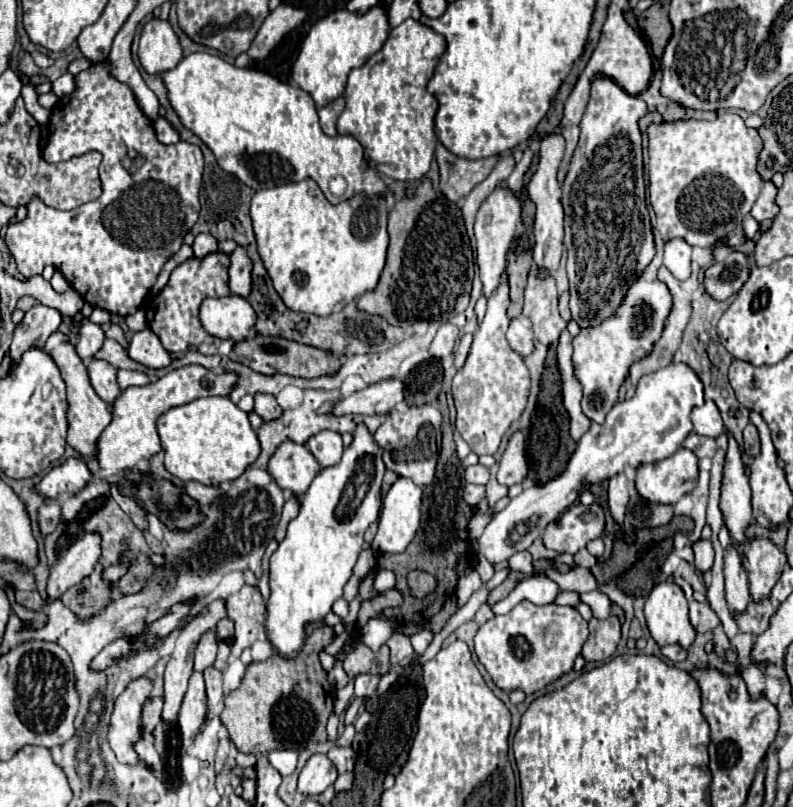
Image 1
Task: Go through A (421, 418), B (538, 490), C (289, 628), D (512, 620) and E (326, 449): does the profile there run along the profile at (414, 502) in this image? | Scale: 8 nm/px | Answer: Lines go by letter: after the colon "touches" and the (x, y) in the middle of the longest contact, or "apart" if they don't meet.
A: touches (412, 481)
B: apart
C: touches (381, 509)
D: apart
E: apart

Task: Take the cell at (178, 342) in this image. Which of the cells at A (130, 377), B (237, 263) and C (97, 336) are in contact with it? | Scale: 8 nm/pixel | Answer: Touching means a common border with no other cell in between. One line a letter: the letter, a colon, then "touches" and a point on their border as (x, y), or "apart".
A: apart
B: touches (227, 275)
C: apart

